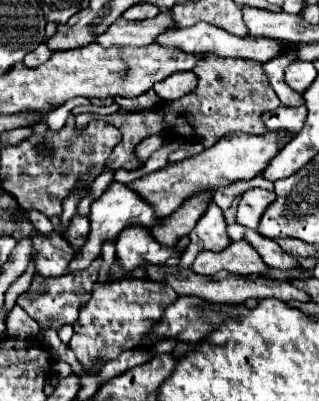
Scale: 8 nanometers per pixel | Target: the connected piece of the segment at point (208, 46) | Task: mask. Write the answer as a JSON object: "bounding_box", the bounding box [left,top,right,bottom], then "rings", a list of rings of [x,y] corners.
{"bounding_box":[155,22,283,62],"rings":[[[199,22],[191,28],[175,28],[175,30],[165,30],[163,34],[157,36],[155,40],[159,46],[173,46],[177,50],[185,50],[187,54],[215,54],[215,56],[227,56],[227,58],[251,58],[257,62],[267,62],[275,58],[283,48],[277,40],[271,38],[239,38],[233,36],[217,26],[209,26],[207,22]]]}

